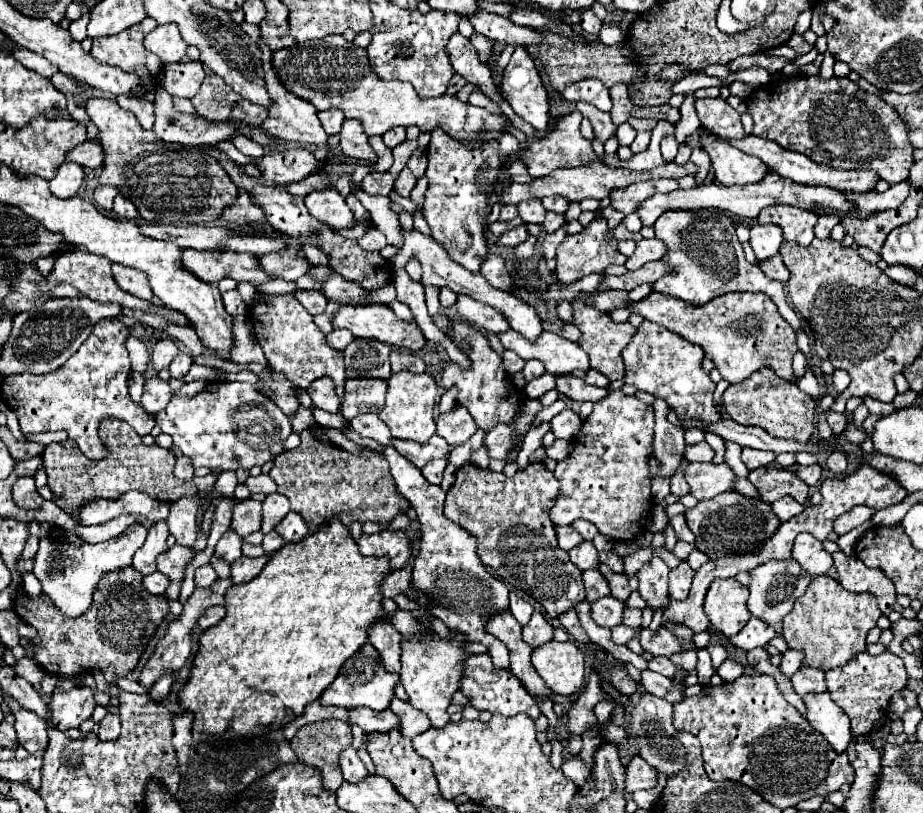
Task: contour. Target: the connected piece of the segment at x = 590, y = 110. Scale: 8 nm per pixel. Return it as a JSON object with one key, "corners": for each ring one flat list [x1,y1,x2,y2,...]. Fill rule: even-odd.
{"corners":[[579,102,577,104,577,110,585,116,585,118,589,118,589,122,591,122,591,126,593,126,593,130,595,130,595,136,601,140,601,142,605,142,607,138,611,138,613,134,615,134,615,124,611,122,611,116,607,114,607,112,601,112,601,110,597,110,595,106,591,106,591,104,585,104,585,102]]}

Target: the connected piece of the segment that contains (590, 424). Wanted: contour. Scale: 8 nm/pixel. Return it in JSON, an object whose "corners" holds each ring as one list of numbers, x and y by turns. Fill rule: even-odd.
{"corners":[[609,390,603,402,595,402,593,412,573,440,573,452,557,462,553,470,561,484,559,498,549,510,553,524,565,526,581,518,593,522,601,534,613,540,639,536,653,508,647,478,647,458,653,450,653,424,653,408,635,396,623,394,623,390]]}

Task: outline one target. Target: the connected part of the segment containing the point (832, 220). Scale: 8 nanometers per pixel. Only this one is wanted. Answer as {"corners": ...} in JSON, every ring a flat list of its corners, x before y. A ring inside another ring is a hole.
{"corners":[[821,216,815,226,815,238,825,240,831,234,831,228,837,224,837,216]]}

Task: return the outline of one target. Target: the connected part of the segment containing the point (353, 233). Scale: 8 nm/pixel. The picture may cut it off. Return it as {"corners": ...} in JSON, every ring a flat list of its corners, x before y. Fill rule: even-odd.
{"corners":[[355,220,355,226,351,226,351,230,339,230,339,234,343,234,343,238,361,238,365,232,367,232,367,228,371,226,371,222,367,220,367,222,361,222,361,220]]}

